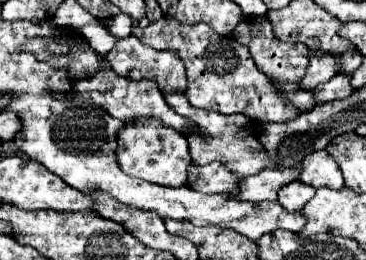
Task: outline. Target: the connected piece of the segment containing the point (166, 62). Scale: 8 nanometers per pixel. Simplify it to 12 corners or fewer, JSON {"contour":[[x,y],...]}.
{"contour":[[123,38],[107,60],[119,76],[185,92],[183,60]]}

